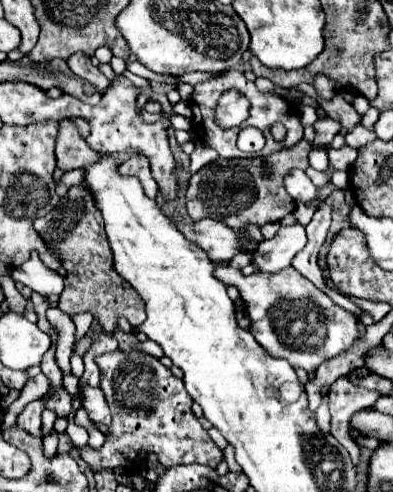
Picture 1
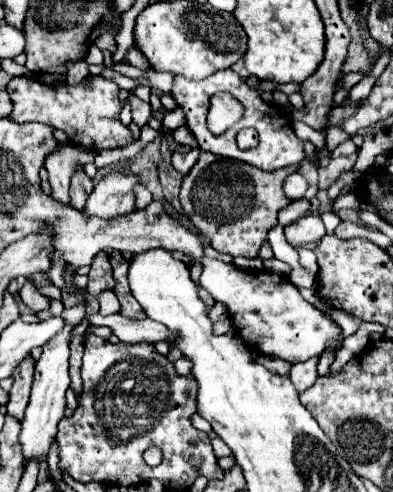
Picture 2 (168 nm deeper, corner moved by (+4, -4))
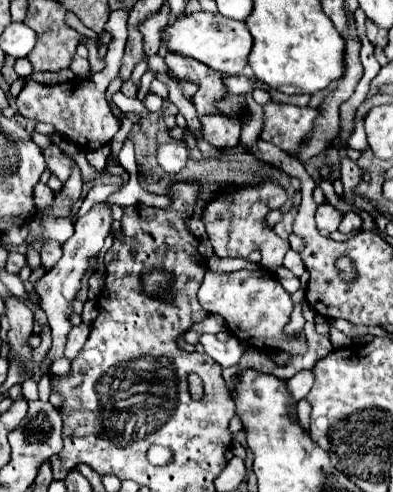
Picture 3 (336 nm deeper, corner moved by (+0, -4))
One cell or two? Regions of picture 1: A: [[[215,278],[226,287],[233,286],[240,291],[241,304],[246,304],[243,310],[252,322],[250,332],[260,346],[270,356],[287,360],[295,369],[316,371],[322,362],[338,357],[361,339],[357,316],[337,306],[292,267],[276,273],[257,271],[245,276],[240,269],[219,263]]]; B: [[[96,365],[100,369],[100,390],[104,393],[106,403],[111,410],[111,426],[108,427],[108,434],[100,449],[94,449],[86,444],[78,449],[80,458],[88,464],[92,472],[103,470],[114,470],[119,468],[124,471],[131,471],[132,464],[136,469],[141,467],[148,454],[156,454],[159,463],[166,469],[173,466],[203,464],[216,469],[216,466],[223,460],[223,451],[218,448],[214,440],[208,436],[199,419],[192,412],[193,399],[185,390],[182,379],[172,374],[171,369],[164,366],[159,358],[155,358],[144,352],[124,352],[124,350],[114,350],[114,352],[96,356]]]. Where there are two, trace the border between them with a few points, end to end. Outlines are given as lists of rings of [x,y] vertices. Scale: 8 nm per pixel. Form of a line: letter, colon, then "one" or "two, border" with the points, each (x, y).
A: one
B: one

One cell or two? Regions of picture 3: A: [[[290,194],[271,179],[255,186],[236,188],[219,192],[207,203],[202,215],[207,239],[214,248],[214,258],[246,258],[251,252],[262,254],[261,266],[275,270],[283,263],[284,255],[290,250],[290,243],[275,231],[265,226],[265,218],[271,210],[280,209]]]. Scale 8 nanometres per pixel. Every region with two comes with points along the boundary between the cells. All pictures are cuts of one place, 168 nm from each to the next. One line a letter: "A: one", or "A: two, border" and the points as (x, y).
A: one

